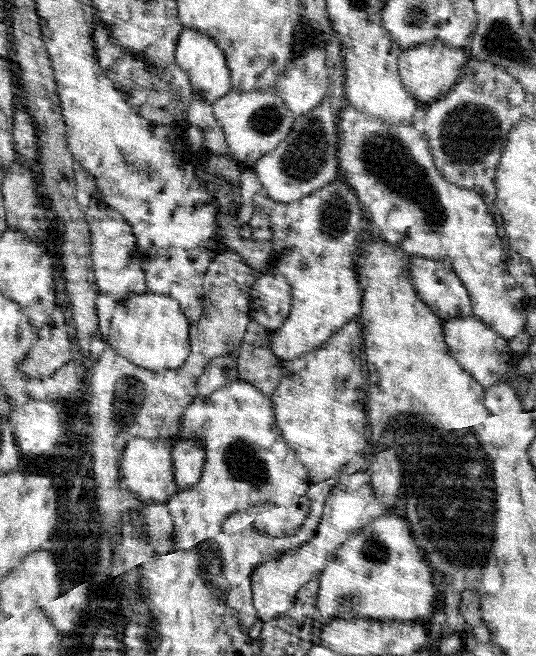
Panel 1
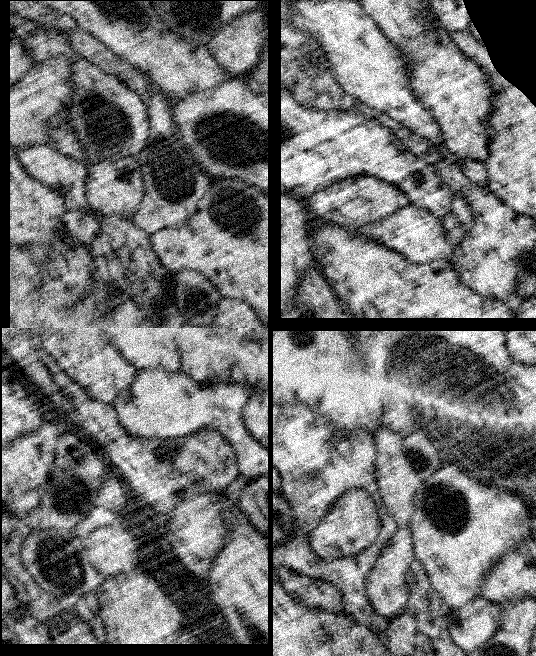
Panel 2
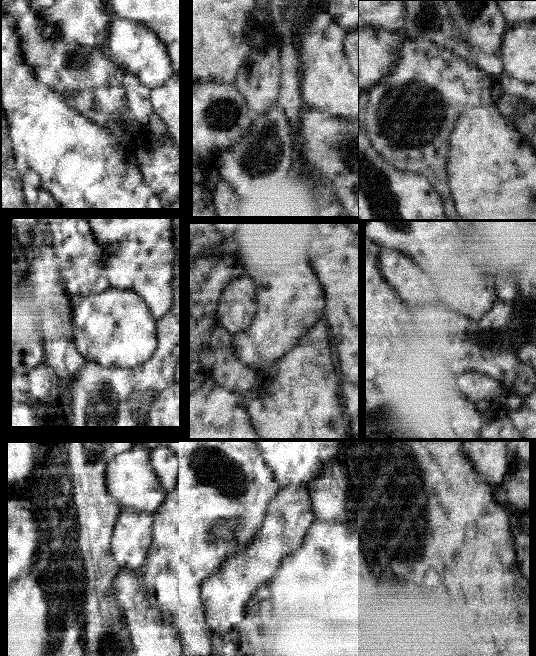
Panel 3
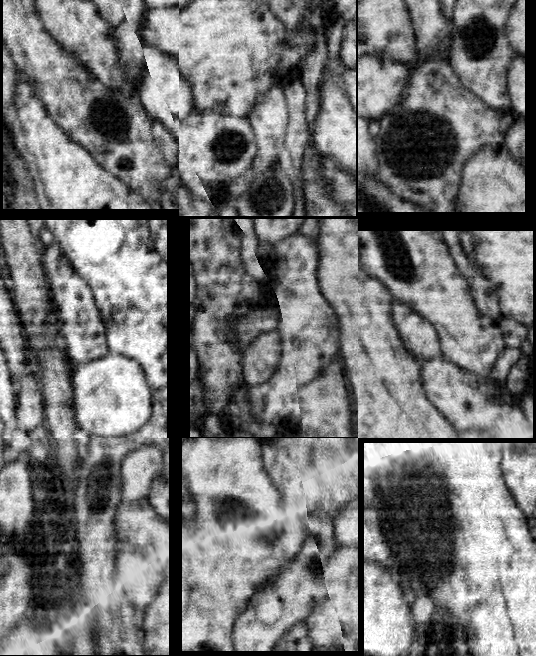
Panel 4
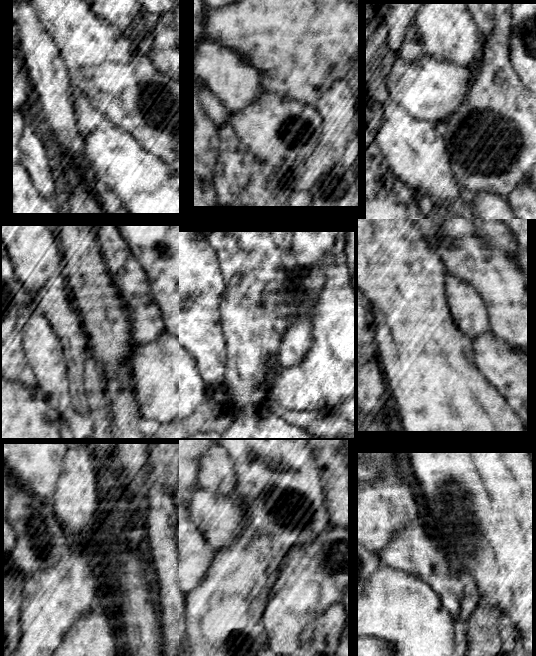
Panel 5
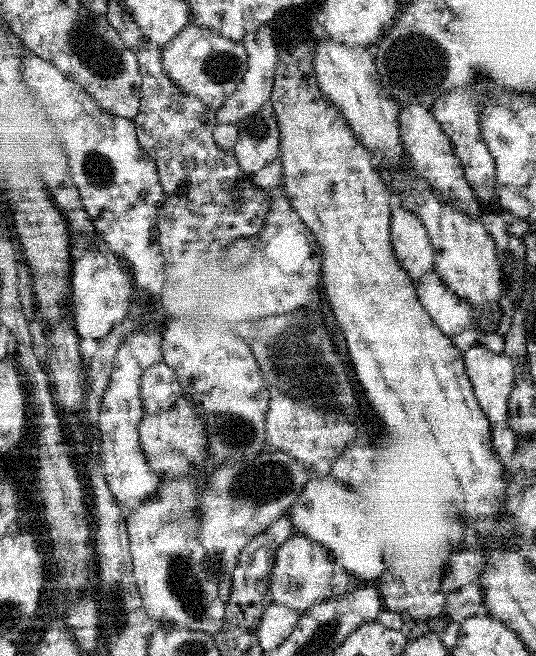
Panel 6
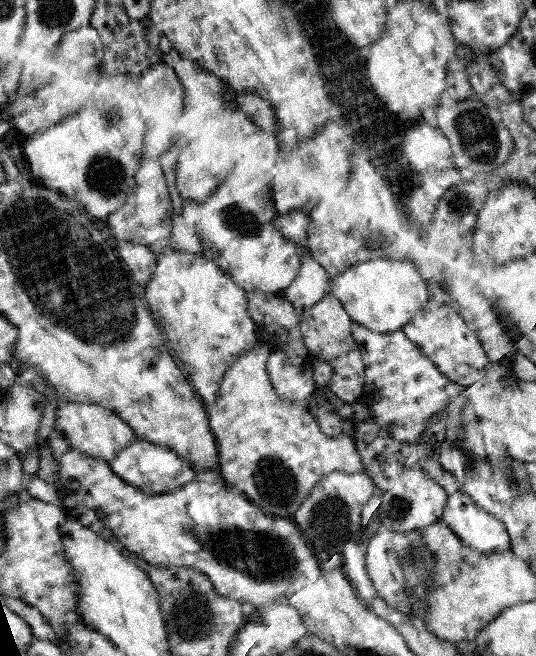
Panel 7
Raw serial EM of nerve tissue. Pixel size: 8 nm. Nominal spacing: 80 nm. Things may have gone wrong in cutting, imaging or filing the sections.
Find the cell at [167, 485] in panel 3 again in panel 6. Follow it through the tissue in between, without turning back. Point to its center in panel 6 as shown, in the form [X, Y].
[160, 391]

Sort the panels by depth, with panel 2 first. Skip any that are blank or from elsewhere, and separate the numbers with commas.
2, 7, 1, 3, 4, 5, 6

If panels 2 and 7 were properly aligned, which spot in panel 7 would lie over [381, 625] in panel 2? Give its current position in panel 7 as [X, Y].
[169, 61]

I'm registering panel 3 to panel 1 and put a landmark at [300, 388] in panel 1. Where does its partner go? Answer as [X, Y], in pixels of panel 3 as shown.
[275, 385]

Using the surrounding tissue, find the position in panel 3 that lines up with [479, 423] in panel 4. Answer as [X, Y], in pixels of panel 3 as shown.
[476, 374]

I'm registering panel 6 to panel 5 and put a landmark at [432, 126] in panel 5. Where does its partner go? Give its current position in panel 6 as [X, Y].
[362, 45]

